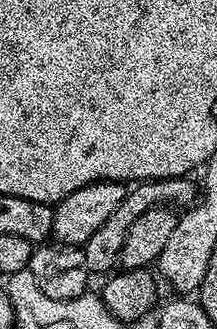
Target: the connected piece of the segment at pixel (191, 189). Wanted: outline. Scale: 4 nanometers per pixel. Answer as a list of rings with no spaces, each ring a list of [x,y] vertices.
[[[184,177],[182,179],[156,179],[136,182],[128,190],[125,201],[121,201],[121,205],[117,205],[117,209],[113,209],[113,213],[109,213],[105,225],[101,225],[101,229],[97,229],[97,233],[93,233],[93,237],[89,237],[89,241],[82,244],[81,250],[87,262],[88,272],[95,273],[95,271],[107,270],[110,272],[118,264],[119,250],[125,241],[125,233],[129,229],[129,225],[133,225],[133,221],[137,221],[137,217],[141,217],[141,213],[145,213],[145,209],[160,205],[170,205],[175,209],[191,207],[201,195],[200,184],[196,180],[194,183],[193,180],[194,178]]]

